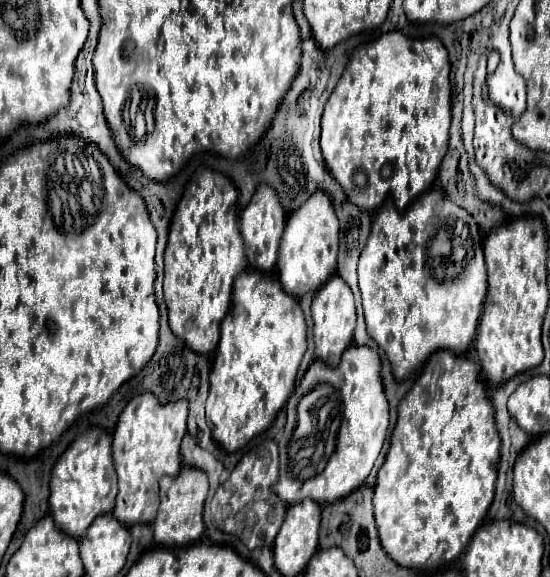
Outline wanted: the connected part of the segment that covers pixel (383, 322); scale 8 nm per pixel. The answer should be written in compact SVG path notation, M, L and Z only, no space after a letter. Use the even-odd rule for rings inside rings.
M441 190L423 192L403 210L385 202L373 218L371 234L359 256L359 290L363 296L367 334L389 356L397 380L407 378L409 372L423 366L423 360L435 350L463 354L475 336L487 294L487 272L477 222ZM449 218L467 224L473 236L475 256L459 276L441 280L427 268L427 244Z

